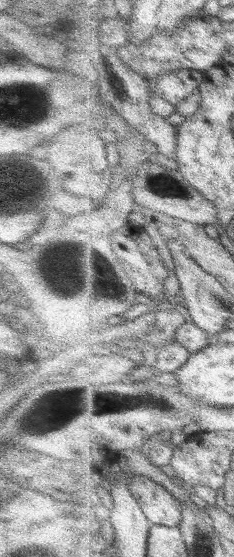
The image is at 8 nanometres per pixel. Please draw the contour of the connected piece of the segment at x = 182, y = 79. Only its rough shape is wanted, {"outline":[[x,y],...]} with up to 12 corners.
{"outline":[[170,71],[150,78],[150,92],[173,105],[199,89],[205,73]]}

